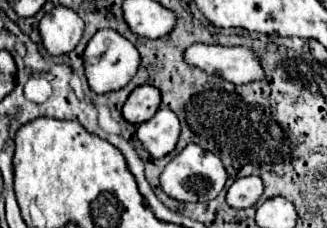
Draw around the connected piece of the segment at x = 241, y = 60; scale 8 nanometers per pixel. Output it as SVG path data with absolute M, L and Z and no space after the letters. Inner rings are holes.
M194 44L184 52L184 58L188 64L208 74L218 74L232 84L248 84L266 78L260 58L246 46Z

